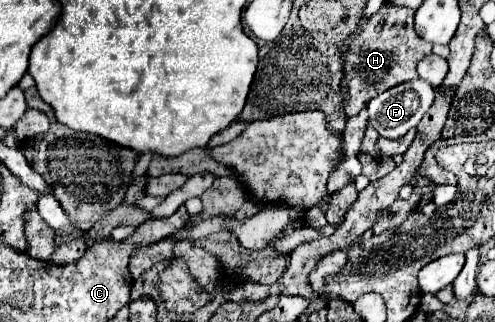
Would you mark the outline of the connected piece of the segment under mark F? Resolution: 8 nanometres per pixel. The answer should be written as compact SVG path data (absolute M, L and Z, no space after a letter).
M415 79L415 81L407 81L401 83L393 89L387 89L385 93L381 93L379 97L375 97L369 105L369 123L377 129L377 133L381 137L387 139L399 139L403 137L403 133L407 133L411 127L417 127L419 121L423 119L423 115L427 113L427 109L433 105L433 97L435 97L435 89L431 85L427 85L427 81Z

